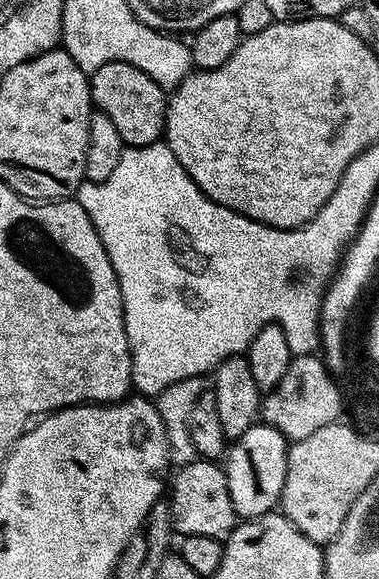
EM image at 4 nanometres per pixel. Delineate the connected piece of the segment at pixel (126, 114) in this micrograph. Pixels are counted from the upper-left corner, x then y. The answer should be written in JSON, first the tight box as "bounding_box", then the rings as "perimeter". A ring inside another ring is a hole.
{"bounding_box":[88,61,168,146],"perimeter":[[[113,61],[112,63],[104,63],[104,67],[100,67],[95,73],[89,74],[88,80],[93,108],[97,112],[108,115],[108,119],[112,119],[116,131],[120,131],[123,146],[151,145],[154,141],[163,140],[166,128],[168,93],[167,90],[159,87],[155,81],[148,79],[148,75],[144,75],[144,71],[140,71],[123,61]]]}

